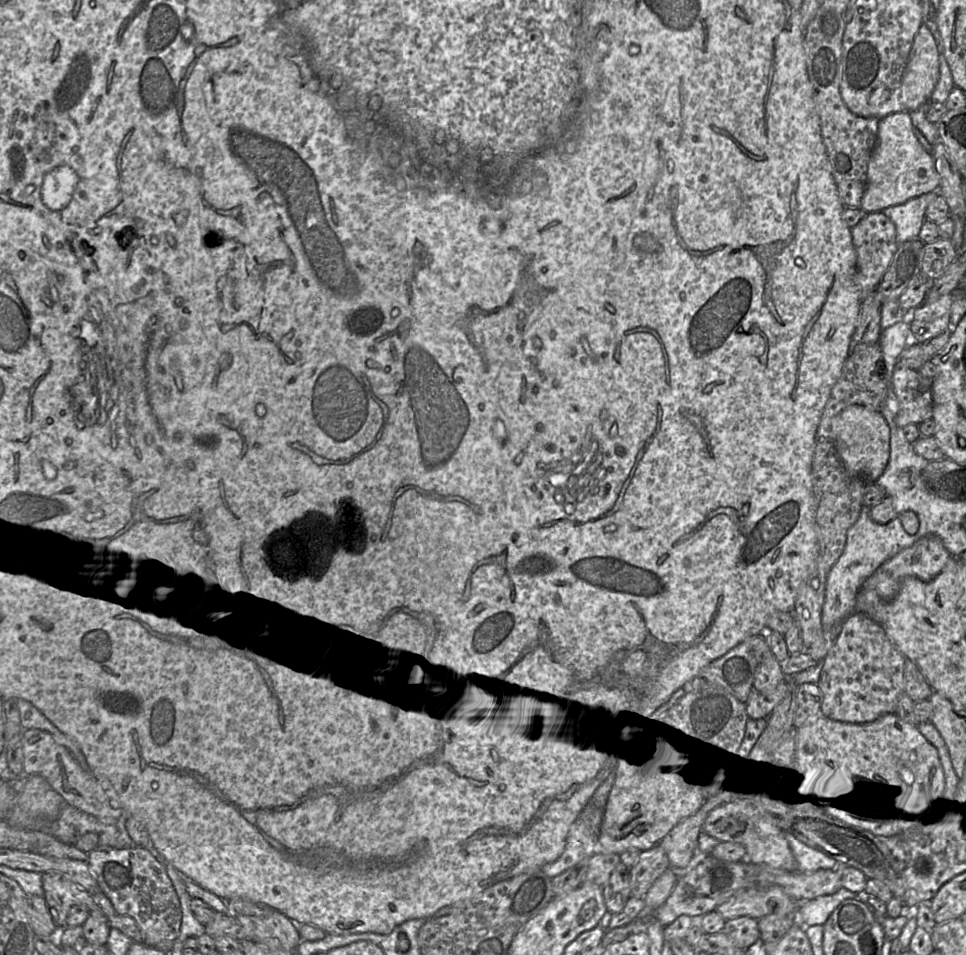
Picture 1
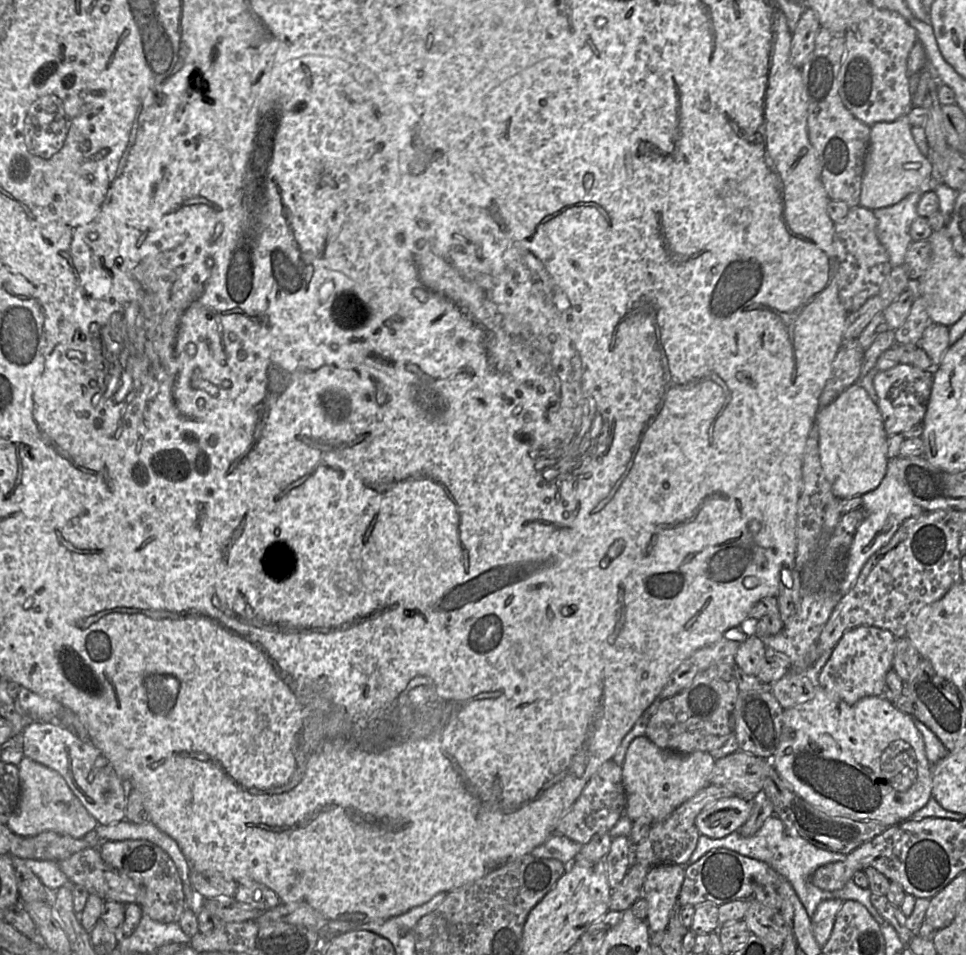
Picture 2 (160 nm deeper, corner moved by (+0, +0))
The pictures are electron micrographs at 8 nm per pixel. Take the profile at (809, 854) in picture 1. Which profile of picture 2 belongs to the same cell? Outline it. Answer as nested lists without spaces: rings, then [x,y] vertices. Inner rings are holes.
[[[775,815],[769,817],[761,829],[752,837],[744,838],[739,834],[739,831],[735,831],[720,839],[712,839],[700,834],[696,848],[684,867],[696,862],[710,850],[717,848],[726,848],[735,851],[743,856],[762,861],[770,866],[774,871],[790,882],[810,918],[814,915],[817,906],[822,901],[831,899],[841,901],[854,900],[861,903],[879,925],[887,923],[872,905],[870,901],[871,891],[867,888],[860,888],[854,883],[853,879],[850,879],[842,889],[835,891],[825,891],[814,886],[811,882],[811,877],[819,867],[842,861],[847,855],[827,852],[813,846],[801,838],[794,828],[786,828],[783,821]]]

